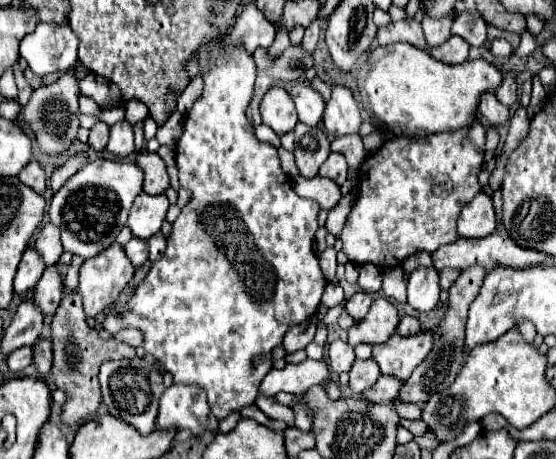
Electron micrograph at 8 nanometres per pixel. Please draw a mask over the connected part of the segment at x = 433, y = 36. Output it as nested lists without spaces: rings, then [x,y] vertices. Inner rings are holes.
[[[423,18],[423,32],[425,32],[425,40],[427,40],[427,52],[439,44],[443,44],[449,36],[451,36],[451,18]]]

